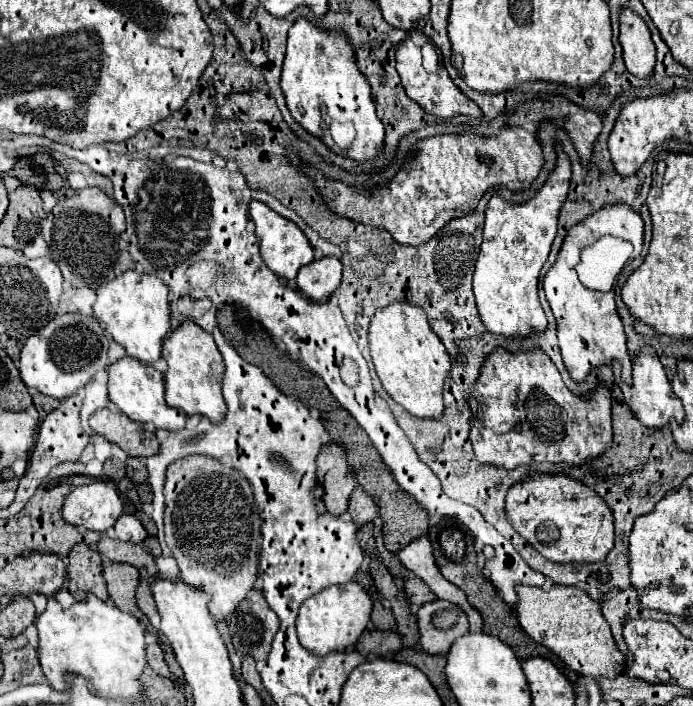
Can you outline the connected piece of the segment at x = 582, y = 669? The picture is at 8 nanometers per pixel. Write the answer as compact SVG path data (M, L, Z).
M518 585L516 613L522 629L536 643L554 651L572 671L594 679L614 679L618 675L624 655L612 639L610 627L600 613L600 605L596 605L596 601L592 601L584 591L562 585L552 585L548 589Z

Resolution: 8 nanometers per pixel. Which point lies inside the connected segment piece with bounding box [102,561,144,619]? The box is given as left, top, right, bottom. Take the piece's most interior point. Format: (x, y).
(121, 578)

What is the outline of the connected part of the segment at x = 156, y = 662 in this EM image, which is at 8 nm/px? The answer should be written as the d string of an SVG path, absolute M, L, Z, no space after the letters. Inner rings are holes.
M152 643L146 647L146 659L148 659L148 665L152 665L152 669L158 673L158 675L164 675L164 677L172 677L172 673L168 671L168 665L162 657L162 649L158 643Z

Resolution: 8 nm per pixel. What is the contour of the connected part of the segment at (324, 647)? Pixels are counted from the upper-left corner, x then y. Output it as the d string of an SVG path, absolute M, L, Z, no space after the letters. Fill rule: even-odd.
M356 581L344 583L342 589L340 585L326 587L320 593L308 597L300 605L300 611L296 617L298 639L308 651L316 655L326 655L330 651L342 651L348 645L354 645L358 641L358 637L368 625L370 611L372 611L372 601L368 593Z

